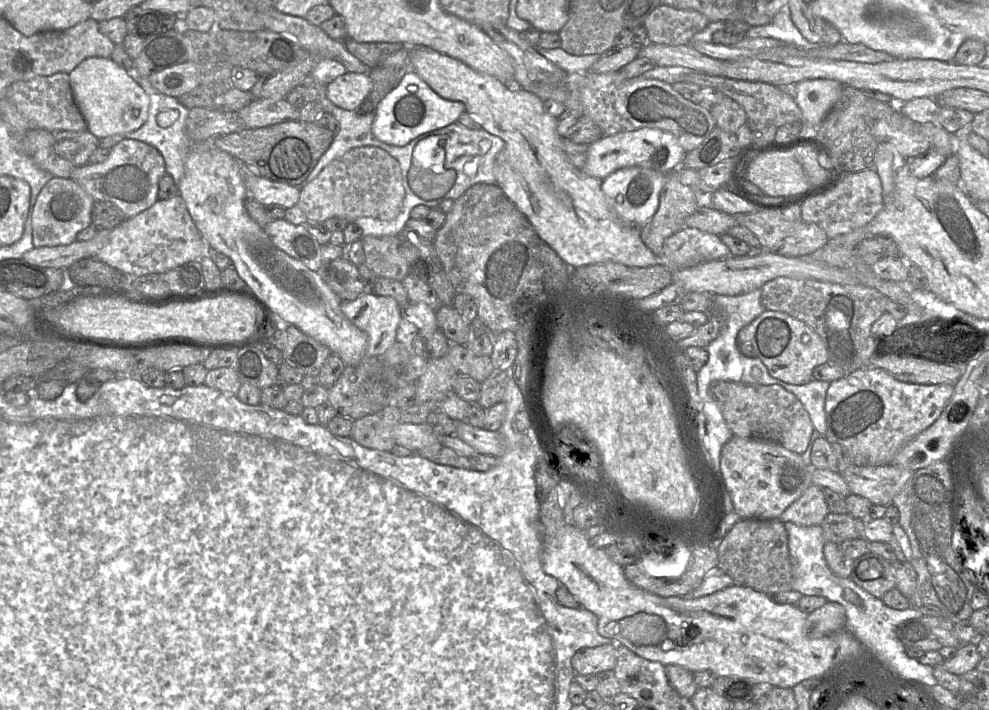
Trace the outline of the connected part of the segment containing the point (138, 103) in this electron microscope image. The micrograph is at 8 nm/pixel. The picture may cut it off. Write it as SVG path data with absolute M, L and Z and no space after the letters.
M89 57L69 73L74 100L88 131L99 140L139 129L147 120L150 98L143 88L111 58Z

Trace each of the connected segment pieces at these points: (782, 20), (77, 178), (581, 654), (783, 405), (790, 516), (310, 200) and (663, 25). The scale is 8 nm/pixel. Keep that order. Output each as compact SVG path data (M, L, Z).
M788 4L784 6L771 20L770 23L762 26L751 26L746 31L746 37L748 38L757 38L757 37L768 37L776 39L783 44L792 45L795 47L800 47L803 49L815 49L820 46L829 46L829 45L816 45L816 43L809 42L799 31L792 21L791 13L788 8Z
M123 138L114 145L104 162L75 167L70 179L95 201L110 202L120 209L125 218L131 218L158 200L159 181L165 173L164 159L156 148L144 142Z
M616 643L579 649L572 657L576 674L594 674L614 670L617 662Z
M713 381L710 395L734 436L773 441L801 455L807 449L814 431L810 415L799 399L780 385Z
M812 484L781 514L779 520L783 523L793 522L801 526L814 526L821 525L828 513L824 489Z
M362 146L332 161L314 180L302 186L298 205L308 221L323 223L333 217L348 222L360 217L393 220L402 210L404 197L399 162L379 147Z
M659 5L646 17L643 27L647 31L648 42L670 46L691 45L695 34L704 30L710 20L696 10L683 10L668 5Z

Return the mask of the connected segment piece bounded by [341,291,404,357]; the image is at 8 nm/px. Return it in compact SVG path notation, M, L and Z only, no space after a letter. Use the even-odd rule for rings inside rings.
M366 291L353 301L342 301L343 314L368 338L367 353L382 356L396 342L403 308L390 296Z

